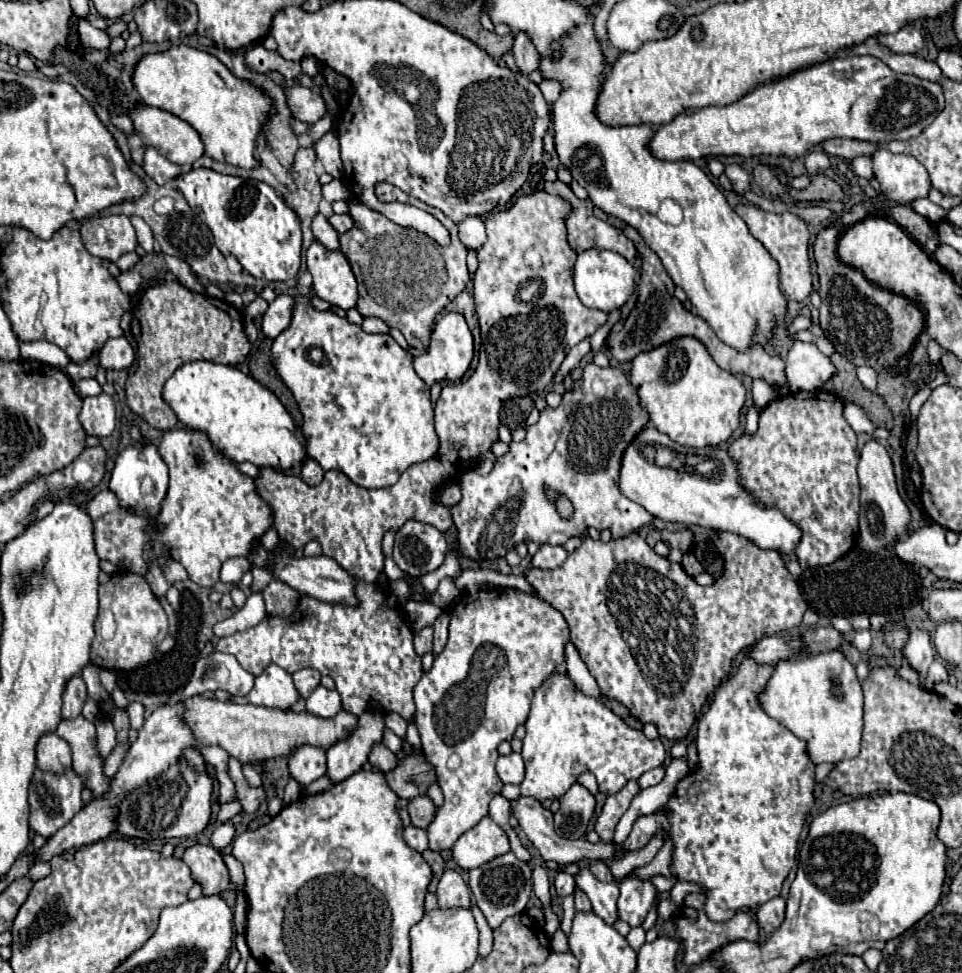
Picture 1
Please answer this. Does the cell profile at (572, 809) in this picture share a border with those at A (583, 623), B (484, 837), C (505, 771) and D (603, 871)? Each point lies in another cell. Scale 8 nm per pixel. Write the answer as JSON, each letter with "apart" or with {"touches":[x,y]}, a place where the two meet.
{"A":"apart","B":"apart","C":"apart","D":"apart"}

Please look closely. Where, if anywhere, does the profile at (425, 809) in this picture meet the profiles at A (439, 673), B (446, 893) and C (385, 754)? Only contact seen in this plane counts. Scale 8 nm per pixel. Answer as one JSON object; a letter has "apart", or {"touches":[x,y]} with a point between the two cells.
{"A":{"touches":[432,818]},"B":"apart","C":"apart"}

